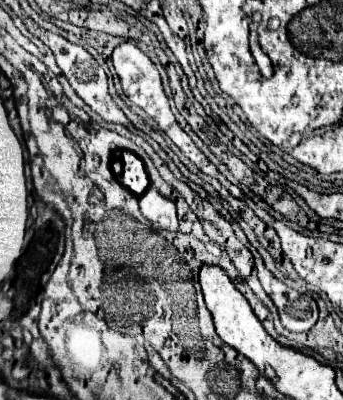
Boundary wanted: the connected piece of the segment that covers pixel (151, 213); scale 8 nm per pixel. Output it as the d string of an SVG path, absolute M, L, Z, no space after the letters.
M150 185L140 195L140 209L146 219L152 221L158 229L178 231L178 217L176 217L176 205L172 199L164 197L154 185Z

